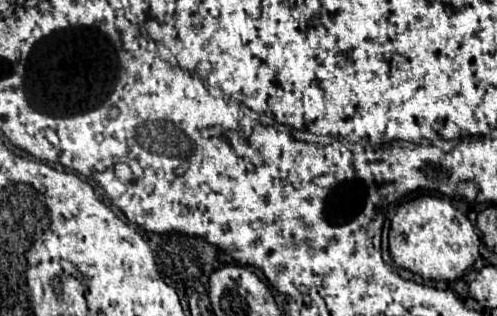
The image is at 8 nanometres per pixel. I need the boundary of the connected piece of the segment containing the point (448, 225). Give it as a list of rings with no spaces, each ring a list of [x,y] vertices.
[[[419,196],[411,202],[399,206],[395,216],[391,218],[389,230],[389,252],[399,268],[405,268],[413,274],[419,274],[425,280],[457,280],[473,266],[473,254],[479,254],[481,242],[469,218],[453,208],[447,200],[439,196]]]

